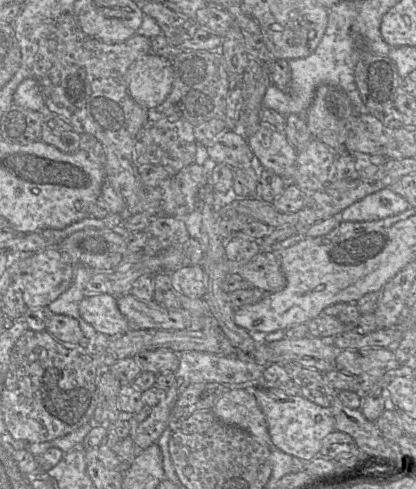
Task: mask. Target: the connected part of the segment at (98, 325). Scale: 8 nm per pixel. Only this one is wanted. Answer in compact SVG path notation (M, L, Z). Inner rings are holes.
M105 293L88 294L79 304L80 315L97 332L117 337L130 330L118 308L117 298Z

